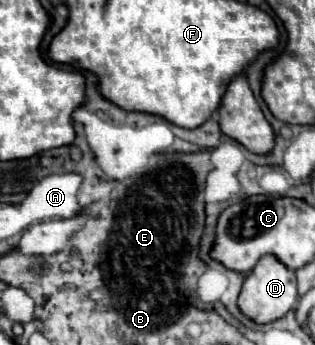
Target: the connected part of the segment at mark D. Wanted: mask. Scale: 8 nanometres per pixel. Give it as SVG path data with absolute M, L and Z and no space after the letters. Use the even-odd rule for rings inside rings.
M264 255L256 263L256 267L248 273L244 287L242 287L242 293L238 297L238 307L242 309L244 315L254 319L256 323L270 323L270 321L284 317L296 305L296 299L298 299L296 271L292 271L284 263L280 263L278 257Z

